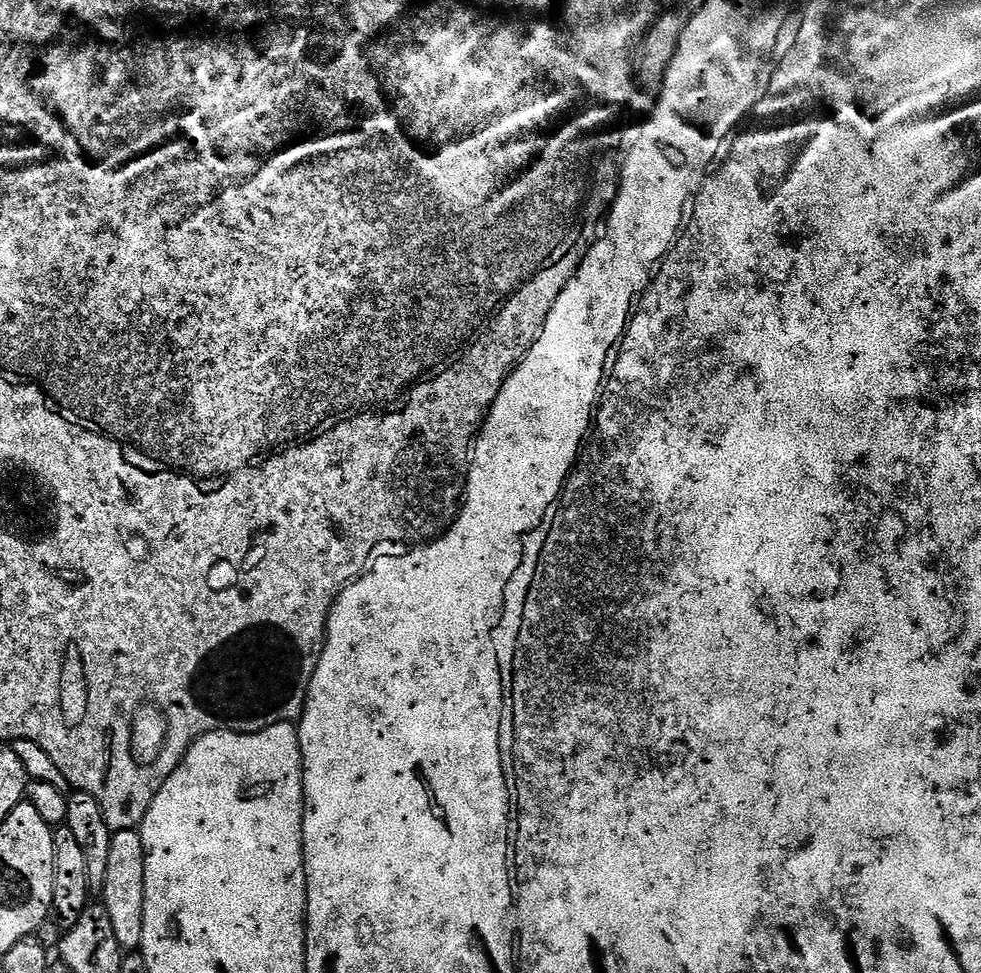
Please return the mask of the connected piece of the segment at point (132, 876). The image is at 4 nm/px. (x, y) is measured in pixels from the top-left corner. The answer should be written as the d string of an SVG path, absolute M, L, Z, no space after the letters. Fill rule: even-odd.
M139 831L113 832L102 903L106 914L110 914L110 922L114 925L114 938L118 938L120 949L139 949L144 917L144 847Z

